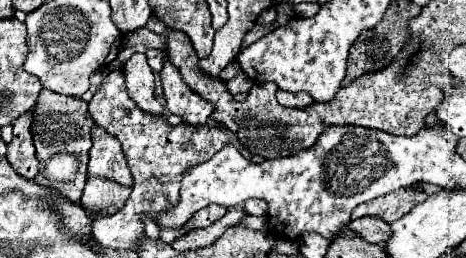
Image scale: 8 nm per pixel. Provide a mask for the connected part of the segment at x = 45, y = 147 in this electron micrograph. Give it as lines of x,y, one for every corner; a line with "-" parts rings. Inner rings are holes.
41,90
39,92
39,98
37,98
37,104
33,106
33,126
31,126
31,132
33,132
33,144
36,148
36,157
40,164
40,171
35,178
35,182
39,186
47,186
47,188
53,188
57,190
63,198
67,198
69,202
77,204
87,180
87,166
89,161
89,150
91,148
91,128
93,128
93,118
89,116
87,112
87,102
83,102
81,98
71,98
71,96
61,96
61,94
55,94
55,92
49,92
49,90
-
59,150
67,150
71,154
75,154
75,158
79,160
79,174
75,180
71,182
53,182
53,180
45,180
43,178
43,168
45,168
45,162
49,160
49,156
53,156
55,152

